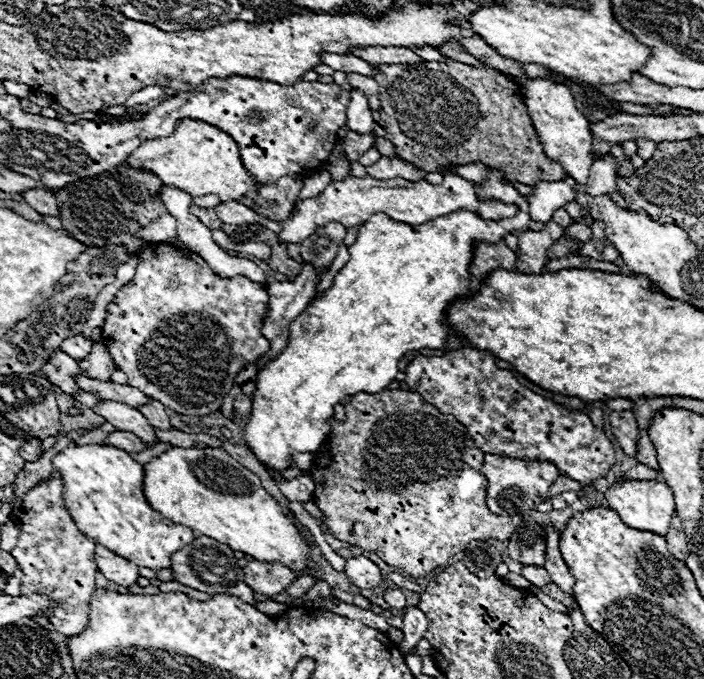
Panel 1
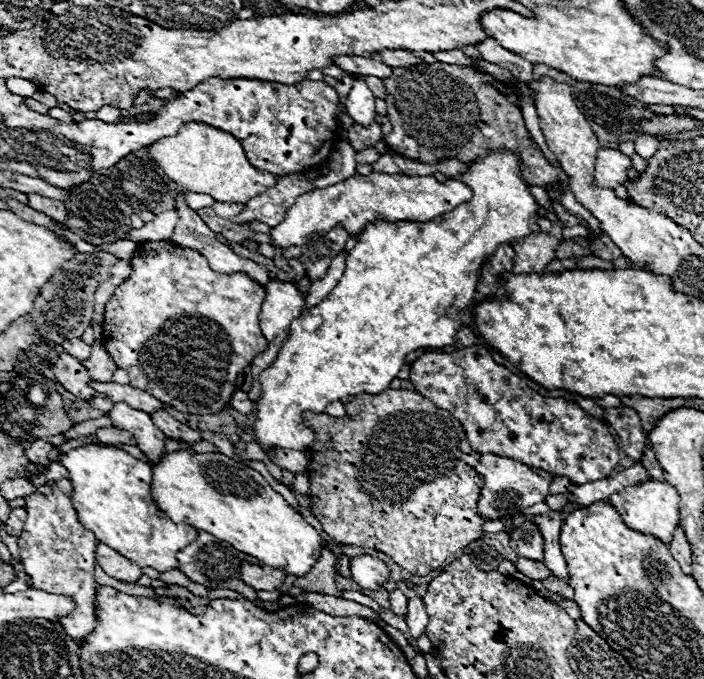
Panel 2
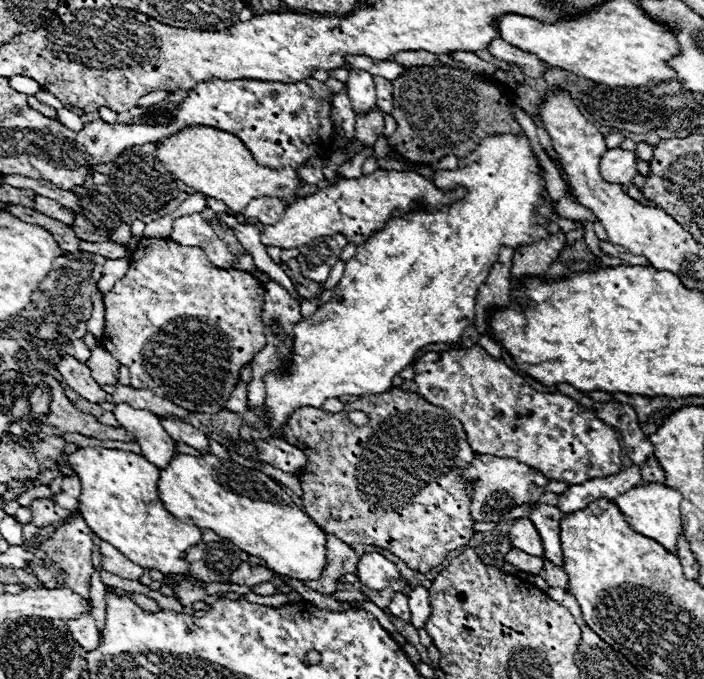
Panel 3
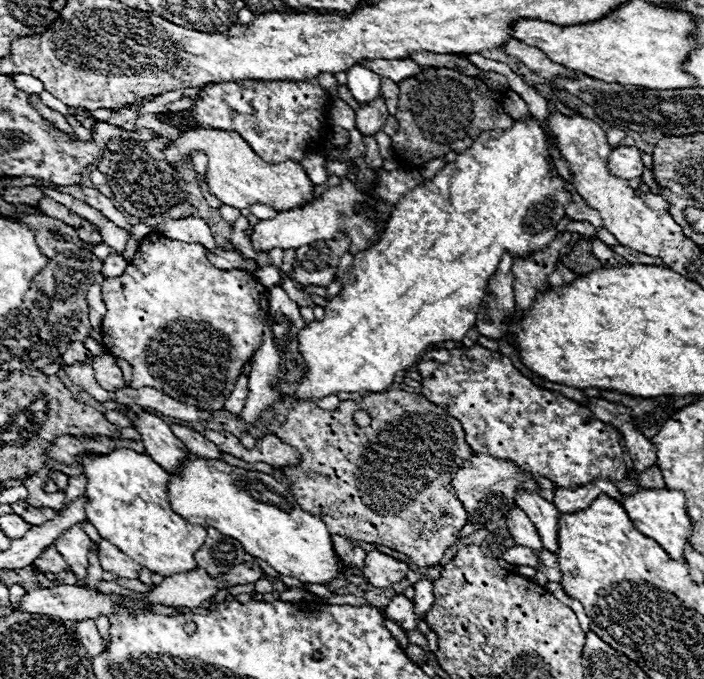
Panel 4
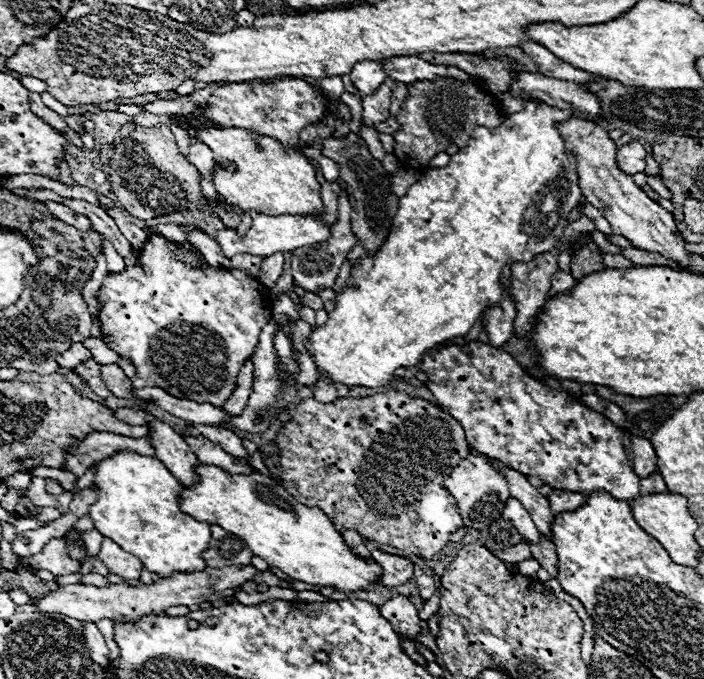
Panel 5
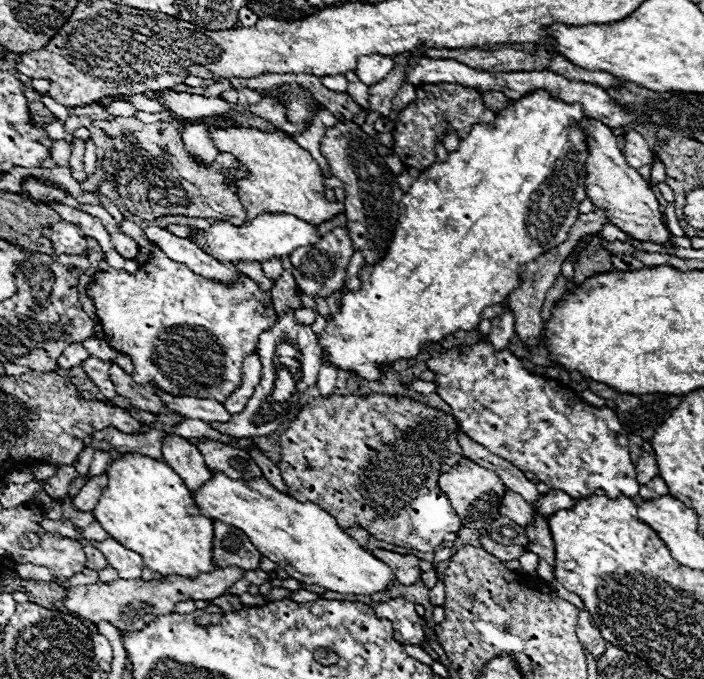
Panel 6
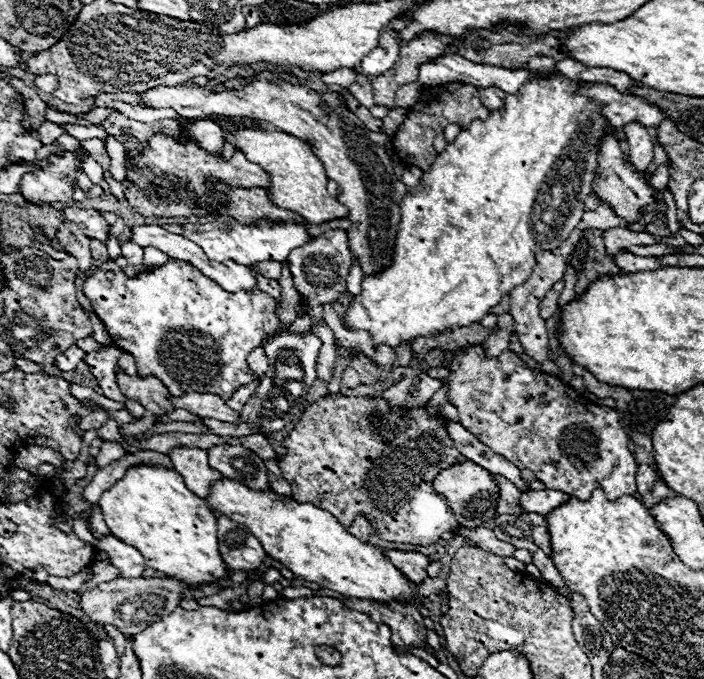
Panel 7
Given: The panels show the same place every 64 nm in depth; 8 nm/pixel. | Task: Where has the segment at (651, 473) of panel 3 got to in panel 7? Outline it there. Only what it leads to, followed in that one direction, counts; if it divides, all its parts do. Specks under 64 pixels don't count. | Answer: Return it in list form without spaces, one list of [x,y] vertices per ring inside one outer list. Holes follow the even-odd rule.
[[[658,480],[658,482],[652,486],[652,490],[650,490],[650,492],[642,494],[642,502],[650,508],[650,506],[658,504],[660,500],[664,500],[664,498],[668,498],[668,496],[674,496],[674,494],[672,494],[672,490],[670,490],[662,480]]]

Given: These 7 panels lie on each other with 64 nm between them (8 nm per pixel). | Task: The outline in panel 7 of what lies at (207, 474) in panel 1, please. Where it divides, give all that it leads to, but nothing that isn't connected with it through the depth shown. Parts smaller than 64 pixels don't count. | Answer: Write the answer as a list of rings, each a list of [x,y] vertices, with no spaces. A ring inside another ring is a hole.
[[[216,480],[210,494],[204,498],[214,514],[228,516],[230,520],[246,526],[256,536],[264,552],[282,562],[296,578],[316,582],[344,596],[374,600],[374,602],[414,602],[414,584],[408,582],[382,554],[380,548],[360,542],[346,532],[340,522],[326,510],[314,504],[298,504],[292,498],[280,496],[274,490],[252,490],[238,480]]]

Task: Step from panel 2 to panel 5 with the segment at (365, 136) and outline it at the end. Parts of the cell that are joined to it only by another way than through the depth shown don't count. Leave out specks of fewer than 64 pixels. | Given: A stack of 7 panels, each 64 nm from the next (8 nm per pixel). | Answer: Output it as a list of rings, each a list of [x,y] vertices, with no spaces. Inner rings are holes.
[[[386,78],[384,84],[368,98],[362,98],[362,124],[376,128],[380,122],[390,118],[390,92],[392,92],[394,80]]]

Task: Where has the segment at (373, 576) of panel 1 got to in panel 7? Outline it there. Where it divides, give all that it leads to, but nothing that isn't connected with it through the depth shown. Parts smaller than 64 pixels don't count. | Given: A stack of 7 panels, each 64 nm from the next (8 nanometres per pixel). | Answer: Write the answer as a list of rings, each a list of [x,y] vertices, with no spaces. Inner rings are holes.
[[[382,550],[382,554],[412,582],[412,584],[420,584],[424,582],[426,576],[426,568],[430,564],[430,560],[424,554],[418,552],[400,552],[400,550]]]

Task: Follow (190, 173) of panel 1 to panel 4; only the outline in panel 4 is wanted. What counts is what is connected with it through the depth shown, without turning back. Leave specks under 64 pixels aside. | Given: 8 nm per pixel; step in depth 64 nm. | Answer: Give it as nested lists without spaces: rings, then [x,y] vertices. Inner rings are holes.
[[[194,128],[184,132],[180,138],[172,140],[164,150],[164,160],[172,168],[184,168],[182,162],[194,150],[202,150],[208,156],[206,184],[208,190],[222,190],[222,202],[237,209],[249,208],[254,202],[264,202],[276,210],[292,210],[304,206],[314,198],[314,184],[308,180],[300,164],[288,160],[282,164],[266,164],[244,138],[236,132],[216,130],[216,128]]]

